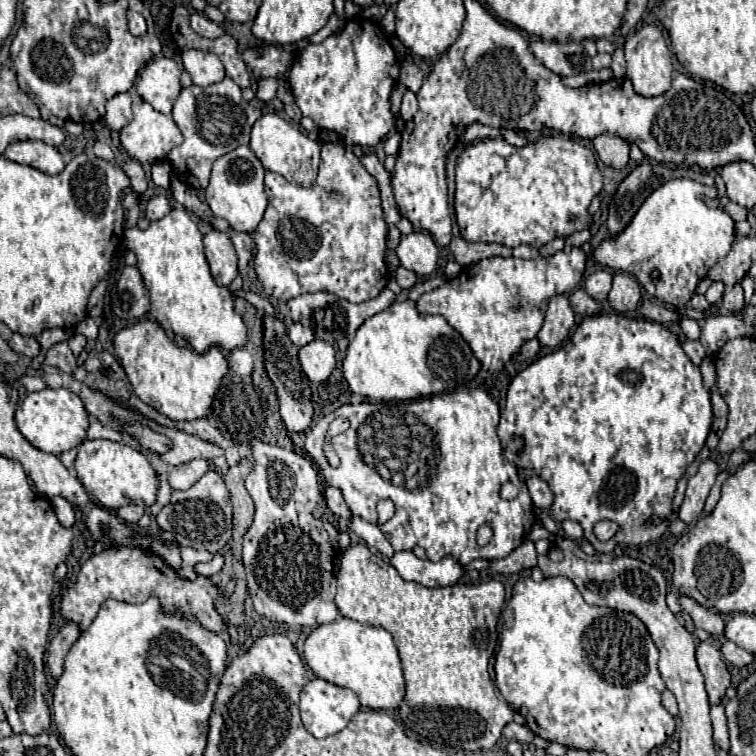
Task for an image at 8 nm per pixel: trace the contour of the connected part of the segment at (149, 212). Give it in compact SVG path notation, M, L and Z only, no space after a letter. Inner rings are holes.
M154 196L148 204L146 204L146 218L148 220L158 220L162 216L166 216L170 212L170 204L164 196Z

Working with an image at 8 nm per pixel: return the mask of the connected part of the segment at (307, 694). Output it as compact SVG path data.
M314 678L302 688L302 724L316 738L326 738L340 732L358 710L360 702L348 688L330 684L322 678Z

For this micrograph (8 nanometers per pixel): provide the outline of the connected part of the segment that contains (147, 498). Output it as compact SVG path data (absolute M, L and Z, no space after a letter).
M86 440L78 448L74 470L90 498L94 498L104 508L118 510L126 504L152 506L156 502L156 492L160 488L158 472L148 462L146 454L126 442L112 440Z

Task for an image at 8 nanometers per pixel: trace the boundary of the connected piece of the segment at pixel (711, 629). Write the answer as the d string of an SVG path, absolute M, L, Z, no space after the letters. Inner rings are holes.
M680 596L680 606L682 606L684 612L690 614L690 618L692 618L692 622L694 622L696 628L702 628L702 630L706 630L706 632L712 634L712 636L722 636L724 620L722 620L720 616L716 616L716 614L712 614L710 610L702 608L700 604L696 604L696 602L694 602L692 598L688 598L688 596Z

